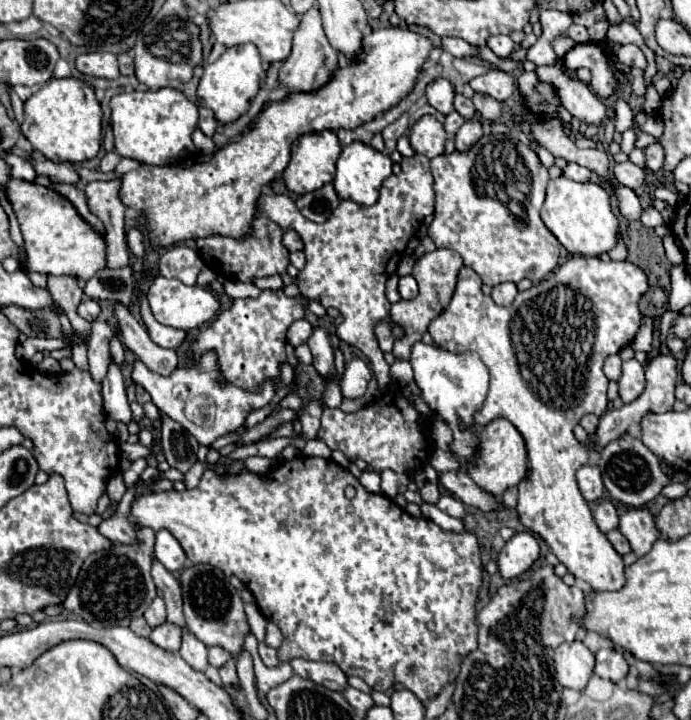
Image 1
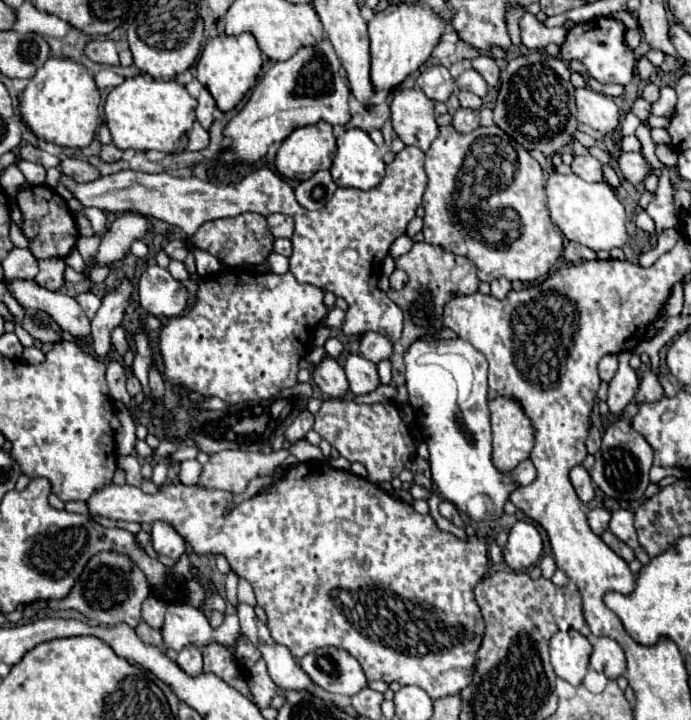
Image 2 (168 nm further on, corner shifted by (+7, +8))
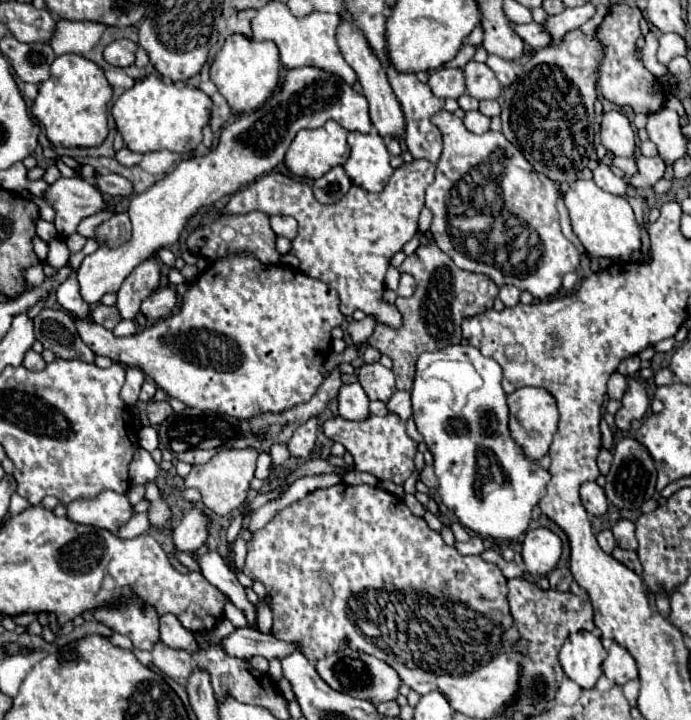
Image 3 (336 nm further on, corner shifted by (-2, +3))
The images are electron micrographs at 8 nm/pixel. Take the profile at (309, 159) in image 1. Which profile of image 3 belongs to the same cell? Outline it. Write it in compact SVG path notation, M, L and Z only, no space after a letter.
M327 121L319 129L301 129L297 133L297 137L293 139L293 143L291 143L291 147L289 147L287 155L285 155L285 165L297 177L303 177L303 179L319 179L321 175L325 175L335 165L343 165L345 159L347 159L347 155L349 155L347 129L343 129L335 121Z

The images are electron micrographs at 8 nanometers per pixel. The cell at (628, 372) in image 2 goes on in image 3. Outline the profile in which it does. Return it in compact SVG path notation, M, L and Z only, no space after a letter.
M629 379L629 389L627 389L621 403L623 403L623 407L615 413L615 423L621 431L629 431L631 421L643 419L649 409L649 399L647 399L643 385L635 379Z

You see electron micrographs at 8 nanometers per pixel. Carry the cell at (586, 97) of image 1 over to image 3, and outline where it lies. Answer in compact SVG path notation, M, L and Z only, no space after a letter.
M619 111L603 113L601 117L601 143L619 157L633 157L637 149L635 131L631 129L629 119Z

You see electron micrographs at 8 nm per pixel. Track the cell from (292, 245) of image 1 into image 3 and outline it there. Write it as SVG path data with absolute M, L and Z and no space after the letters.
M273 215L271 217L271 229L275 231L275 235L281 235L281 237L287 237L289 241L293 241L297 235L297 221L293 217Z

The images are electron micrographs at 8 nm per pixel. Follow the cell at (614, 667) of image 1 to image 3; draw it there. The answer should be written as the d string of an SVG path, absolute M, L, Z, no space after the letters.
M613 643L609 647L609 657L603 663L603 673L617 685L623 685L629 679L637 679L637 665L625 647Z

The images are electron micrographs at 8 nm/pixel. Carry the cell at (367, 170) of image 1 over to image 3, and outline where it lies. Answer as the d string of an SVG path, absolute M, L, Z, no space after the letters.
M351 131L347 141L351 155L343 167L351 181L367 191L383 191L393 175L393 167L389 165L391 155L383 139L377 133L363 135L359 131Z

